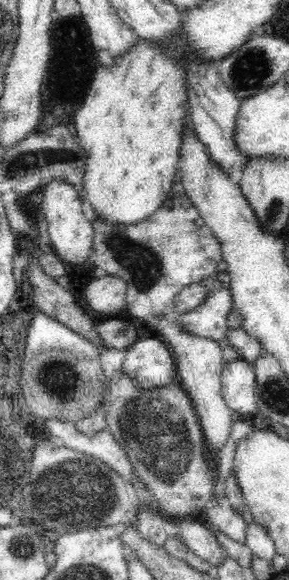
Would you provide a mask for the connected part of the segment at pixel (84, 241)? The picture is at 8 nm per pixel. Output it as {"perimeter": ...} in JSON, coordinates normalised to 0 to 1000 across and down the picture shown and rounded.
{"perimeter":[[[215,309],[166,310],[145,324],[149,345],[142,362],[152,367],[152,383],[166,386],[163,398],[173,407],[183,434],[235,455],[235,459],[291,459],[304,452],[308,436],[318,433],[322,390],[318,381],[284,366],[284,341],[273,322]]]}

